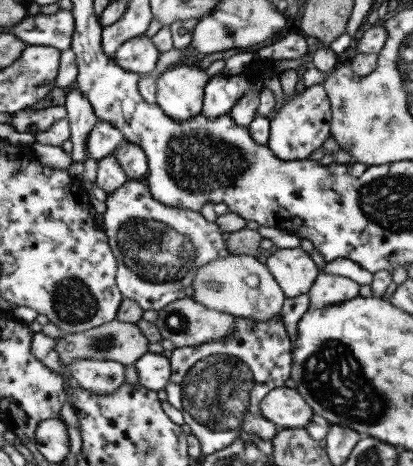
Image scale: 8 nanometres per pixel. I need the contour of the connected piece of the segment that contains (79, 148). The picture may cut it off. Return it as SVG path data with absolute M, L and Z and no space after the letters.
M70 85L69 90L65 93L62 106L66 112L64 118L68 122L69 139L72 143L72 150L69 153L71 161L84 162L88 158L85 153L85 141L98 119L94 115L89 101L76 85Z

